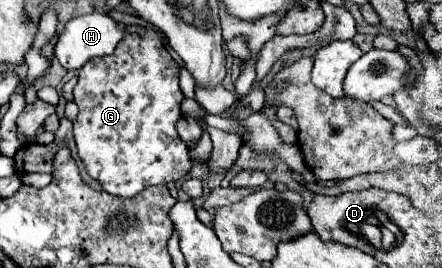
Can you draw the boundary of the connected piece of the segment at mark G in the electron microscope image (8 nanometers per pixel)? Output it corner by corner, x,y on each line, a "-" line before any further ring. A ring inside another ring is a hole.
127,25
125,27
125,37
119,41
119,45
115,47
115,51
111,55
105,55
105,57
95,57
91,61
87,61
81,69
79,69
79,81
75,85
75,103
79,105
79,115
77,119
73,121
73,131
75,131
75,141
77,141
77,149
79,149
79,157
85,165
85,171
97,179
101,183
101,187
111,193
111,195
117,195
117,197
135,197
139,195
141,191
151,185
167,185
171,181
179,181
183,179
189,171
191,171
191,159
189,159
189,149
185,145
185,141
177,135
177,121
183,117
181,115
181,101
185,99
181,87
179,87
179,65
171,59
171,55
167,53
167,49
163,47
163,41
159,37
159,33
149,27
149,25

